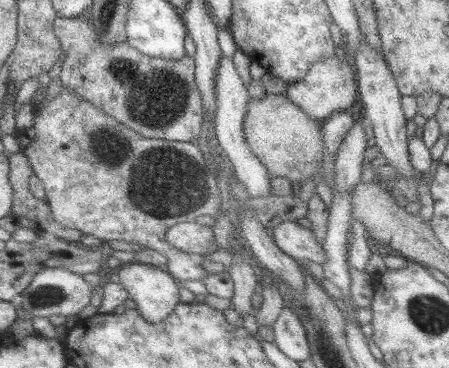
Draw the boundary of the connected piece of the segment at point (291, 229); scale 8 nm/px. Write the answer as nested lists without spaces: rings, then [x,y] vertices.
[[[288,220],[270,232],[278,248],[297,262],[312,261],[322,266],[326,265],[328,256],[324,254],[323,248],[309,228],[298,225],[296,221]]]

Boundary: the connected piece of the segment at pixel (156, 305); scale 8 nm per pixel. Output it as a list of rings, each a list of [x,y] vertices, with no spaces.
[[[130,262],[123,264],[115,273],[122,286],[128,291],[129,298],[137,304],[137,311],[141,313],[141,317],[150,324],[156,324],[166,320],[174,312],[175,306],[180,301],[180,292],[178,288],[181,286],[167,270],[164,271],[158,267],[148,264]]]

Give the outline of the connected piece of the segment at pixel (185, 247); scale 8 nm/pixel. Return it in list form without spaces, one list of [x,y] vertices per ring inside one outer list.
[[[197,221],[175,224],[167,230],[165,237],[173,248],[196,258],[211,255],[220,249],[213,227],[198,224]]]

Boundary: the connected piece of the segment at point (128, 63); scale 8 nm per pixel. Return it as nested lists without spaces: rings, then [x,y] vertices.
[[[59,17],[54,22],[54,30],[61,42],[64,61],[59,74],[63,88],[69,88],[79,98],[83,98],[104,111],[118,123],[126,125],[145,138],[162,141],[195,142],[200,137],[205,122],[203,98],[195,81],[195,57],[184,55],[179,59],[165,59],[142,54],[127,40],[117,45],[101,45],[94,30],[91,17]]]

